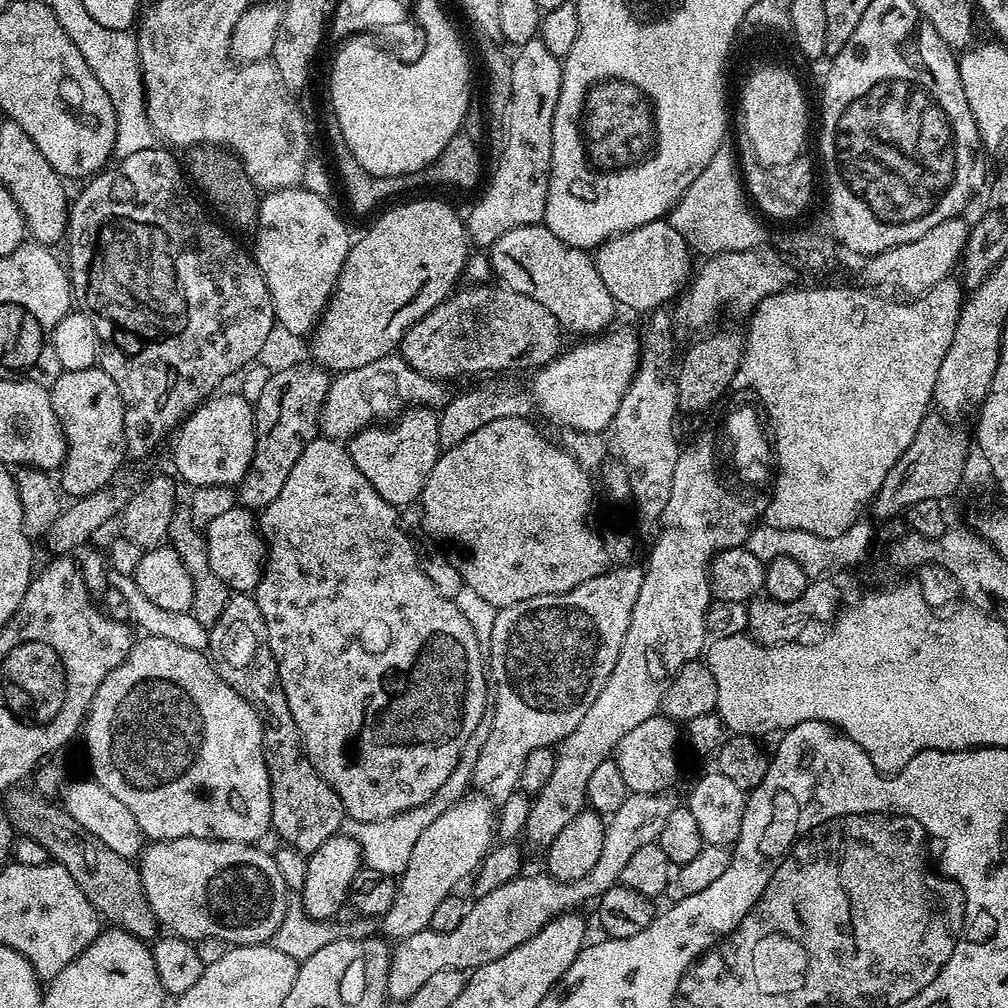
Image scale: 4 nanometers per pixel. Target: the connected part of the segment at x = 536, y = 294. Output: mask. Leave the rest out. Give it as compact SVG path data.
M543 222L506 230L490 245L490 259L495 279L503 287L542 302L565 333L603 333L618 313L616 300L602 284L595 259L583 248L564 244Z

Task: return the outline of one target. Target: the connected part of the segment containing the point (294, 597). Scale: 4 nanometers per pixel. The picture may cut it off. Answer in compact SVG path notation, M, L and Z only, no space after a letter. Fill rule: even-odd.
M327 438L311 440L302 454L298 454L298 462L294 462L278 498L274 498L274 502L259 513L258 523L266 545L266 559L264 576L254 593L256 605L258 610L262 610L262 618L266 622L268 645L276 663L276 673L286 694L290 714L294 714L294 726L298 726L305 756L321 778L336 791L345 813L351 819L353 816L361 820L361 825L376 824L422 806L450 778L458 766L460 751L489 707L490 680L486 675L486 656L482 651L481 637L474 634L474 626L466 622L466 614L458 610L455 599L440 596L434 582L422 574L416 547L400 524L397 505L386 502L386 498L382 498L382 494L366 482L366 474L354 466L354 458L350 458L347 447L341 441Z

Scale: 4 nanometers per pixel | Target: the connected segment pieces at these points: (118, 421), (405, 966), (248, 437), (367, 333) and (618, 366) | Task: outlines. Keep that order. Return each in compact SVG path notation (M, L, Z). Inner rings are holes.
M97 366L86 370L61 371L50 386L54 414L58 414L58 422L62 426L62 434L66 438L66 454L64 463L58 469L58 487L65 497L79 498L86 494L94 494L94 490L102 490L113 483L120 463L126 460L124 451L124 403L120 397L118 386L114 386L114 378L106 374L104 369Z
M633 792L607 819L604 827L602 853L594 869L577 880L564 883L547 872L522 874L498 886L486 896L475 899L466 910L458 928L450 932L424 929L399 941L392 950L387 974L388 995L393 1001L407 1001L431 977L444 969L471 972L502 957L525 944L542 926L564 912L579 909L580 904L597 901L606 890L619 883L623 867L631 855L642 846L655 843L670 814L678 807L678 800L668 792Z
M232 392L226 393L225 396L213 395L199 404L184 417L174 433L174 439L171 441L172 464L176 467L175 475L181 481L184 479L188 486L239 485L254 458L254 404L246 397Z
M412 200L382 213L369 226L368 233L348 249L340 277L311 337L315 363L329 373L339 374L393 355L406 330L452 295L457 287L456 279L465 275L469 255L465 217L461 213L459 216L444 200Z
M611 332L589 339L592 341L569 352L561 351L549 364L531 373L530 391L535 407L554 423L561 424L561 429L597 434L611 429L614 414L618 414L618 402L622 402L622 394L626 394L640 366L642 351L639 335Z

